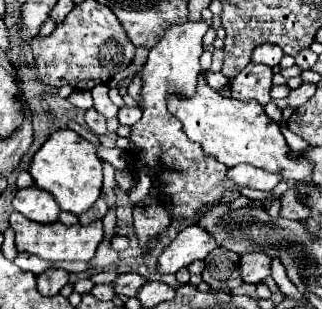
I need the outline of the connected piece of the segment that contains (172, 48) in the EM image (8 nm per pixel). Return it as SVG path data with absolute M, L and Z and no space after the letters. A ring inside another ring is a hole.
M205 21L173 25L167 29L165 37L149 51L149 59L141 69L143 87L139 107L143 109L143 117L135 127L131 127L129 135L129 147L135 153L135 157L131 157L133 167L145 167L153 181L153 189L149 193L151 199L163 203L167 213L179 221L187 221L205 213L207 207L219 203L225 193L221 181L225 179L227 167L215 161L215 157L207 157L201 145L185 137L181 123L167 111L167 97L195 95L197 77L203 71L199 65L199 57L203 53L201 41L207 29L209 25Z

